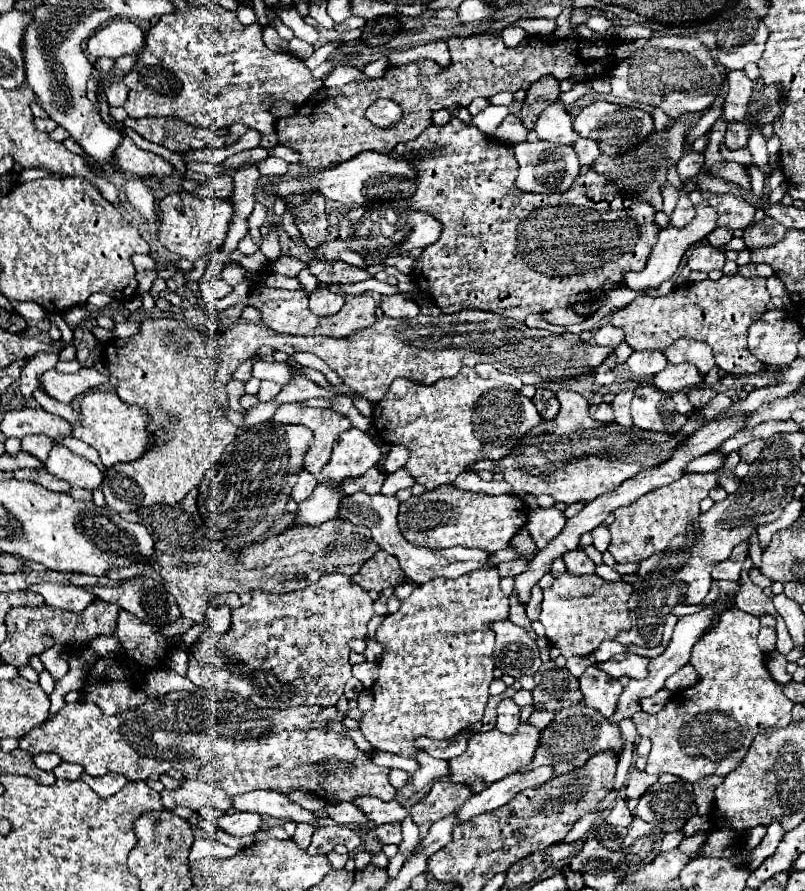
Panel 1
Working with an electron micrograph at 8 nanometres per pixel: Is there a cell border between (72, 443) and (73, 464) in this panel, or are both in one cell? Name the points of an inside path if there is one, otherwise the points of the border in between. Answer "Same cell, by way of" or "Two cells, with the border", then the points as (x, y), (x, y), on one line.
Two cells, with the border (60, 442), (64, 443), (73, 453), (97, 465), (98, 469), (103, 472)

